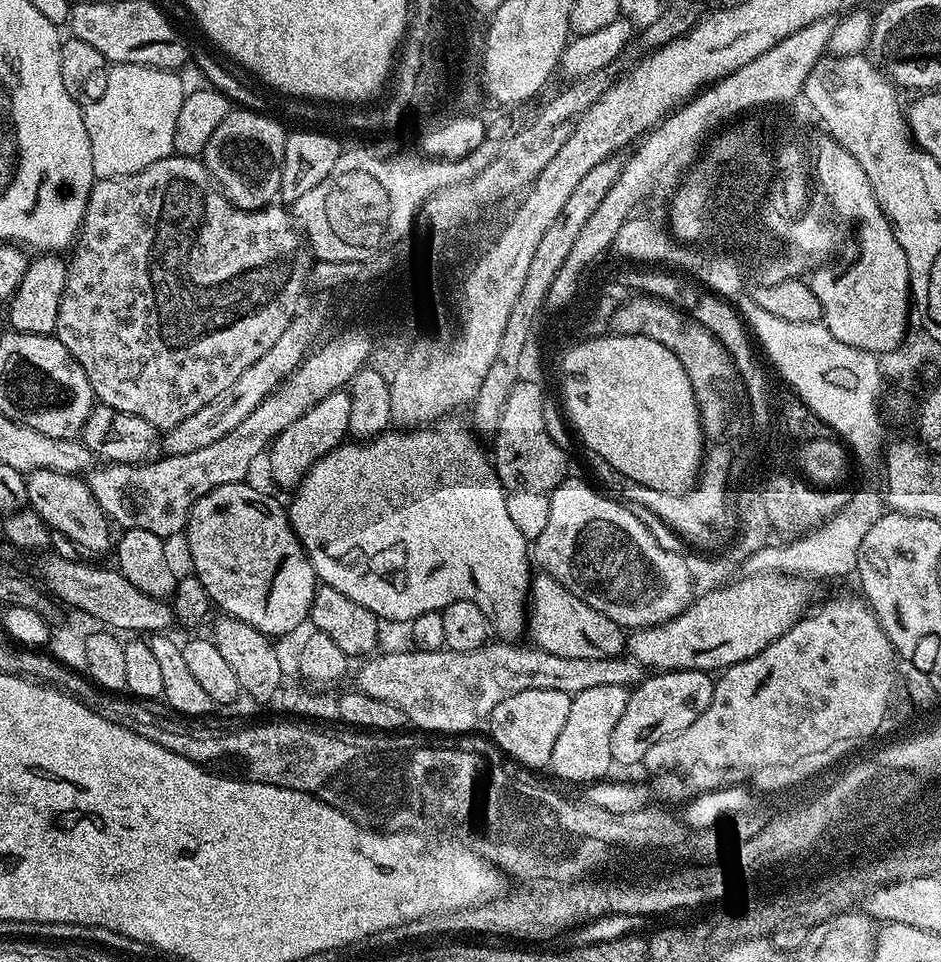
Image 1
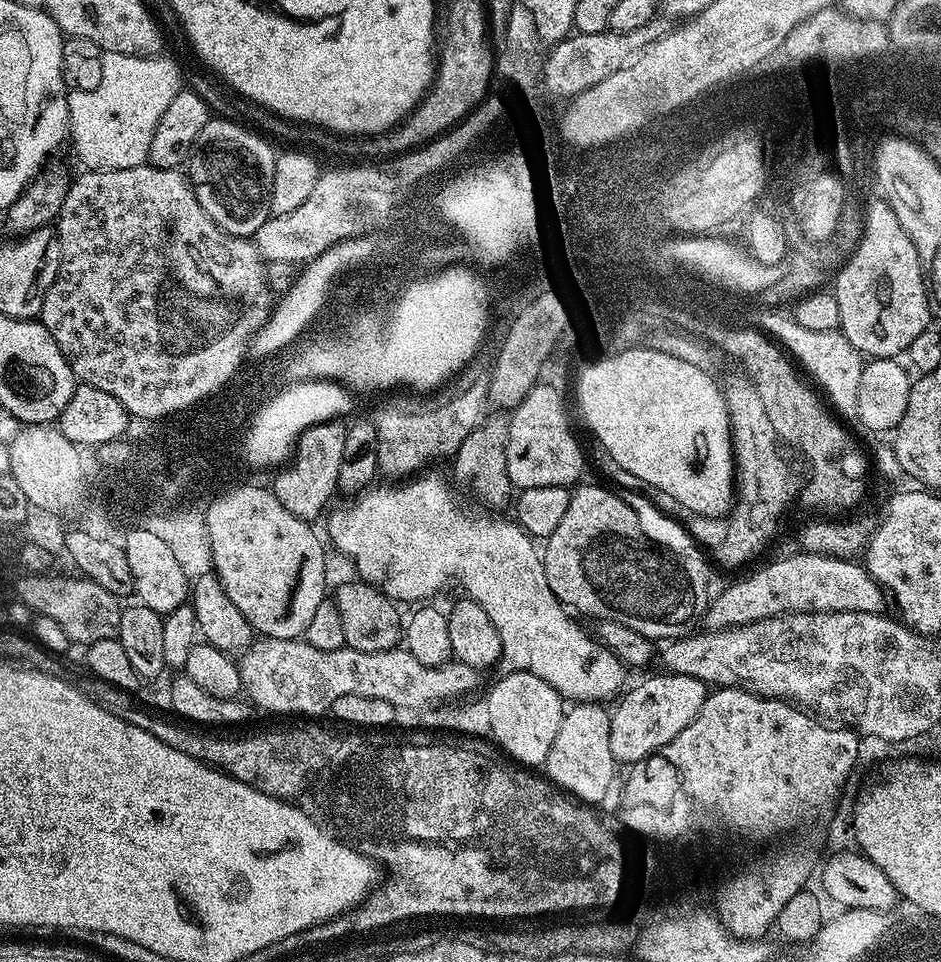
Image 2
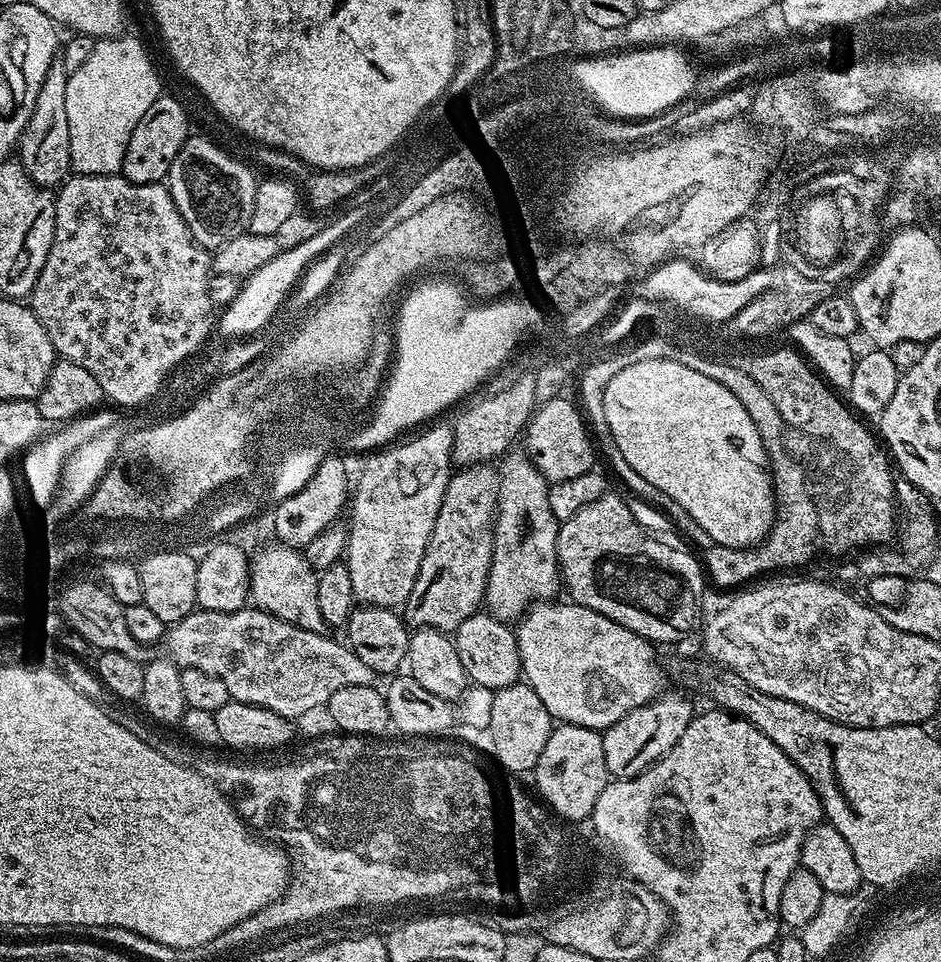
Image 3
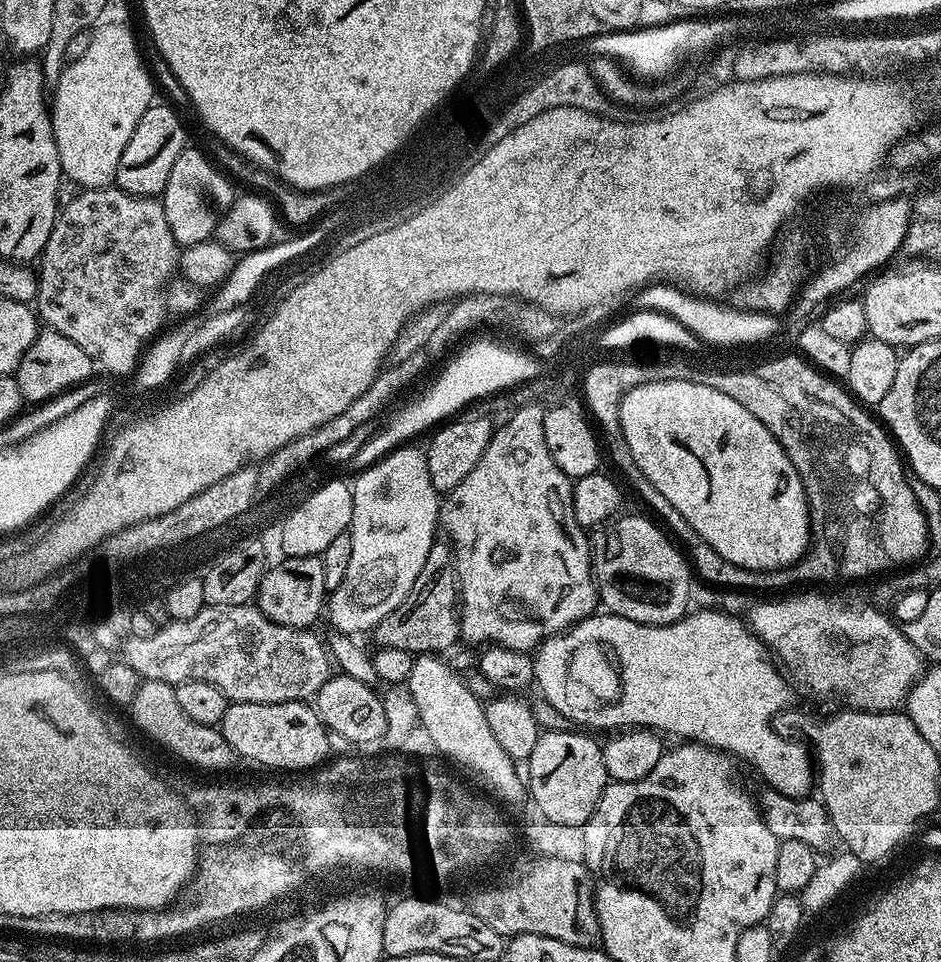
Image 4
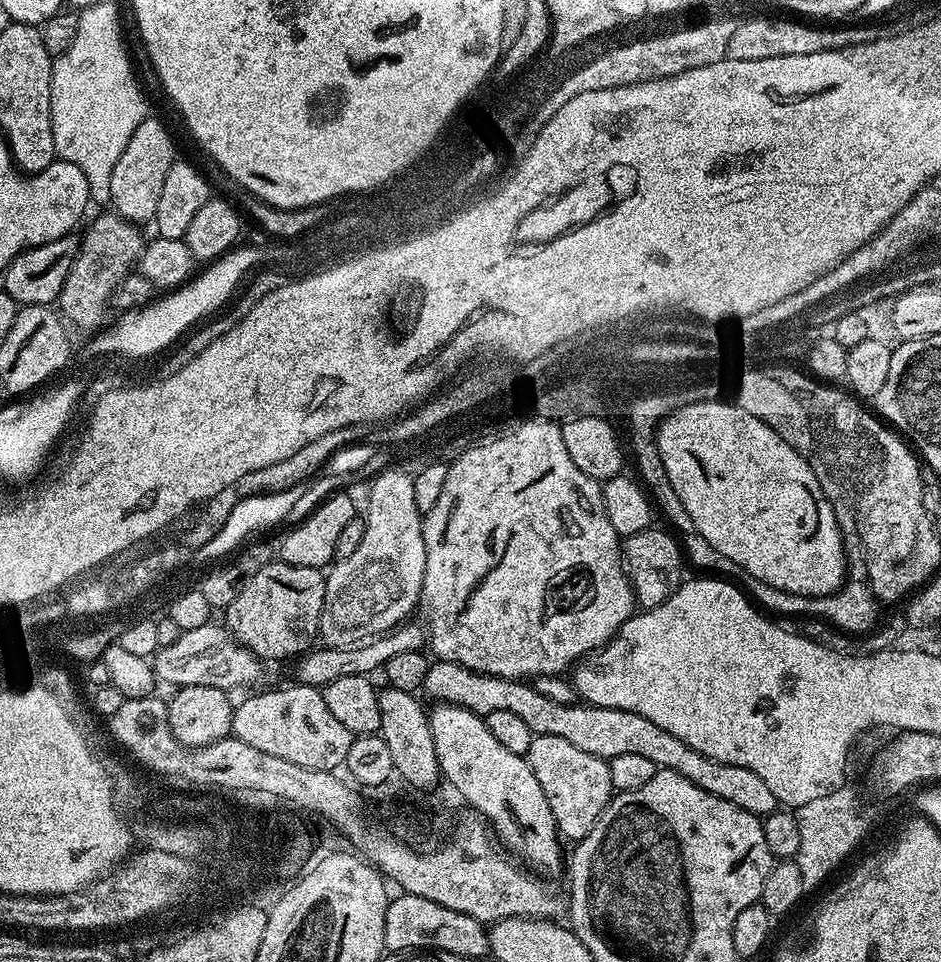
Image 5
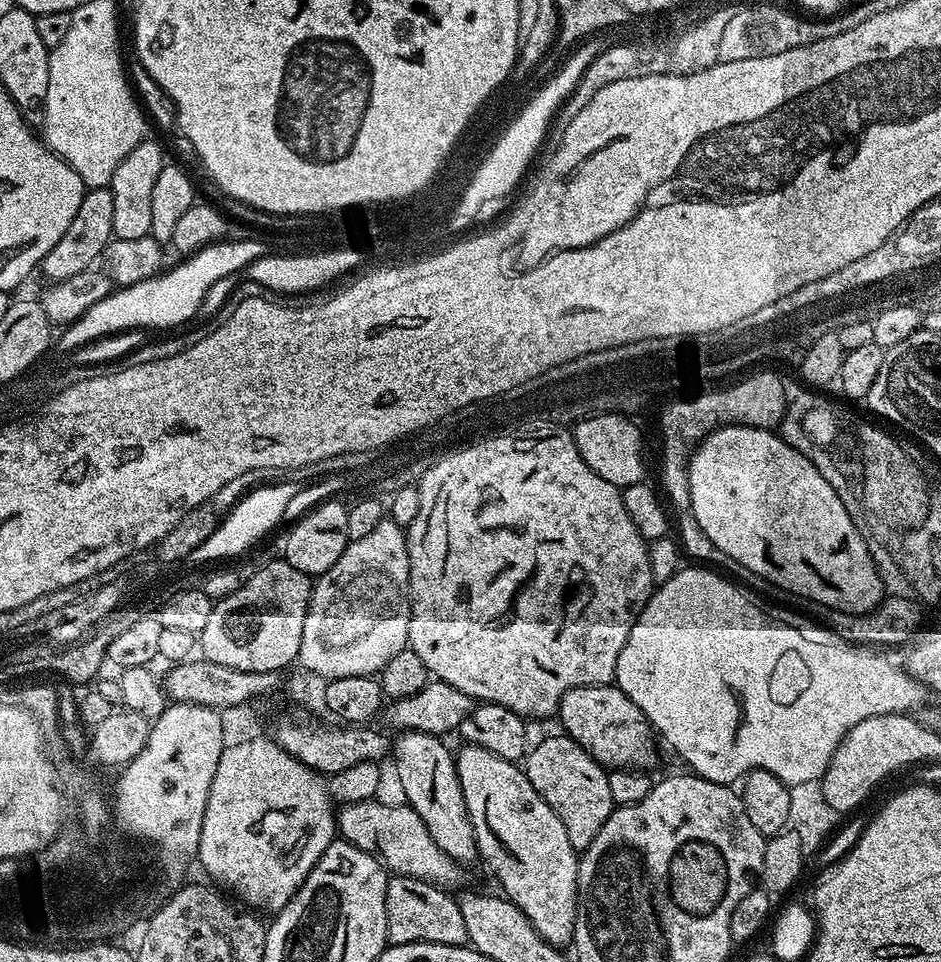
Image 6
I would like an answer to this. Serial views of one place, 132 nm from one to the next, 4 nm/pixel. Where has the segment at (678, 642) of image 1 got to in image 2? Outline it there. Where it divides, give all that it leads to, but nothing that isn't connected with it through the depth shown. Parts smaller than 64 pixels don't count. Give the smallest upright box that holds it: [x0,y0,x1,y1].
[706,551,886,630]

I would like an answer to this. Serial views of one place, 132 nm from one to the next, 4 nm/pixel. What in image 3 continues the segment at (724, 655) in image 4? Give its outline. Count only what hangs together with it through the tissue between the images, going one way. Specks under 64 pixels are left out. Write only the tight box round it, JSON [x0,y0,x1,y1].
[515,602,666,730]

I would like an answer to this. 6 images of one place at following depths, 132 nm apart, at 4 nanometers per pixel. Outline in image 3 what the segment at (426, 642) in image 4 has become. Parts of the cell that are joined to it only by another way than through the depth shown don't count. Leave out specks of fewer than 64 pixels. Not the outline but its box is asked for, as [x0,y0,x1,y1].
[402,463,500,634]

